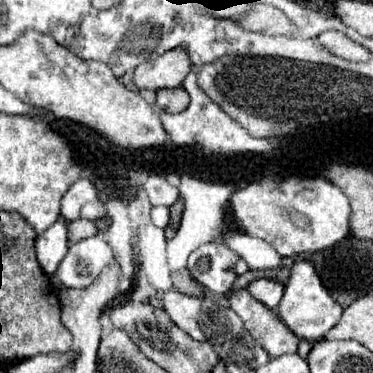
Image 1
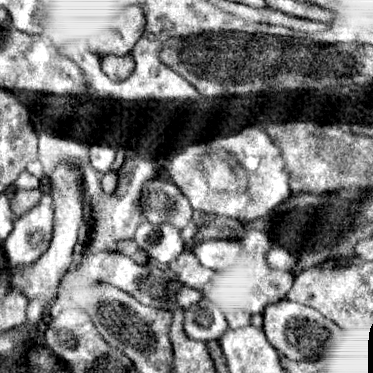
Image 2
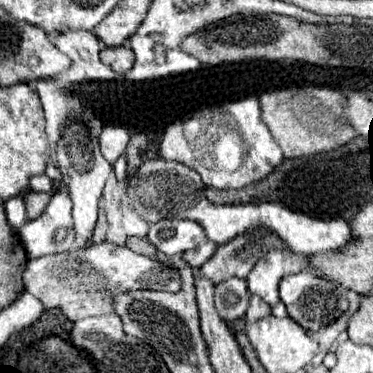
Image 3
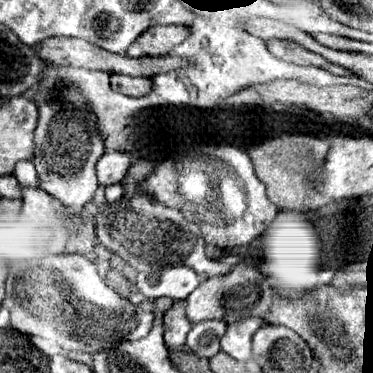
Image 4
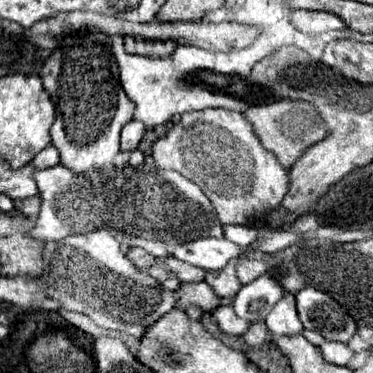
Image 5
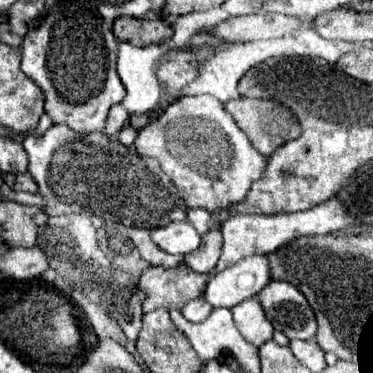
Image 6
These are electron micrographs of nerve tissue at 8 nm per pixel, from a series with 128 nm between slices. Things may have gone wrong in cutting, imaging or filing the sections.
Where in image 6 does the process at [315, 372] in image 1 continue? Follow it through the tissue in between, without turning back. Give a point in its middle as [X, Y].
[286, 308]

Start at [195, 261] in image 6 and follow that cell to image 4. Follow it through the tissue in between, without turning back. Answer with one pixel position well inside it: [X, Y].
[177, 328]

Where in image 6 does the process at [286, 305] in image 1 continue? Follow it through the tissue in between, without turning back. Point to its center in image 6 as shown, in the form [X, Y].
[249, 316]

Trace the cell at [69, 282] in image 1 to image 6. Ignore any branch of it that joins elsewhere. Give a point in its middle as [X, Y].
[77, 173]

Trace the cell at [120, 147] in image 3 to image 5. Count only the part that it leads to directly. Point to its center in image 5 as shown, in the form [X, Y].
[133, 133]

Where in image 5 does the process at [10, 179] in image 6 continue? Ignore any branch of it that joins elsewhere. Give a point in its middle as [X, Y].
[30, 206]

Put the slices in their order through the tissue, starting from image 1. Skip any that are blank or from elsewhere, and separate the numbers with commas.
1, 2, 3, 4, 5, 6

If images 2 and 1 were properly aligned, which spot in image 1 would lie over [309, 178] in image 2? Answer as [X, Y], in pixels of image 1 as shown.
[361, 211]

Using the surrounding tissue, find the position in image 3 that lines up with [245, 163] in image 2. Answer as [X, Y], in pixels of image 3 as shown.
[248, 137]

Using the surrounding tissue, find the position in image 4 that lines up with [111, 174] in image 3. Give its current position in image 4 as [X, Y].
[102, 208]

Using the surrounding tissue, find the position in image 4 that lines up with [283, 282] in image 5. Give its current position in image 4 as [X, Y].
[245, 309]

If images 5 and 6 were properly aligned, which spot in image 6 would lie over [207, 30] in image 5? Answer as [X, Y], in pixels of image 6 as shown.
[200, 24]

